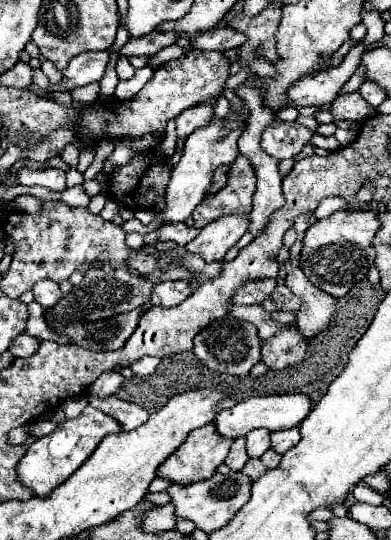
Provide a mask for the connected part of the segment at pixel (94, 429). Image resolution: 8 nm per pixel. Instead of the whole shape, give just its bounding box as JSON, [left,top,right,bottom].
[18,405,120,497]

